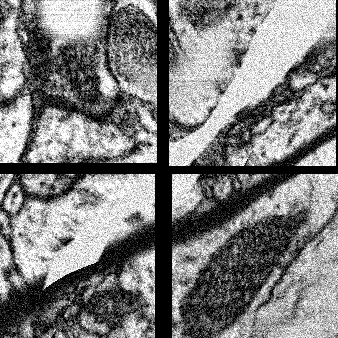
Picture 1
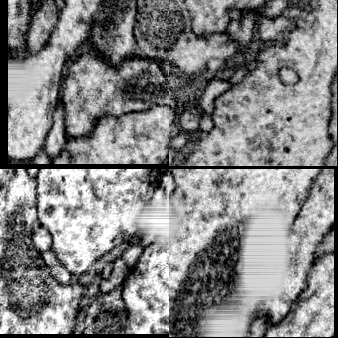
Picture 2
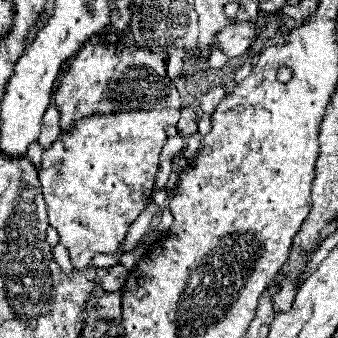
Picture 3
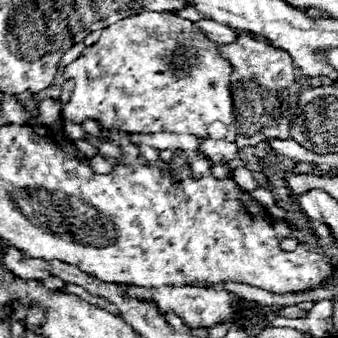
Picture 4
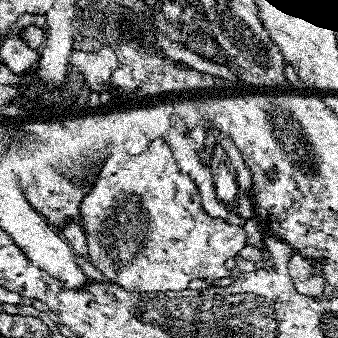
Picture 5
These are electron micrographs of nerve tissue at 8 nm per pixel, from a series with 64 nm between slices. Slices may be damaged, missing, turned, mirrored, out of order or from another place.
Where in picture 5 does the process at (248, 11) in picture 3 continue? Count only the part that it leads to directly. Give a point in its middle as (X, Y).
(14, 51)

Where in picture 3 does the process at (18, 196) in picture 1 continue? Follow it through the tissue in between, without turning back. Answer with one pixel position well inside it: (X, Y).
(50, 130)

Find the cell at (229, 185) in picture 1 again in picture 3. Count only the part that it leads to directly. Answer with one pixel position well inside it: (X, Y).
(187, 127)

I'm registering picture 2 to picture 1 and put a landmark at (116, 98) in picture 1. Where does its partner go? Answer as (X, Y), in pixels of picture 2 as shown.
(139, 67)

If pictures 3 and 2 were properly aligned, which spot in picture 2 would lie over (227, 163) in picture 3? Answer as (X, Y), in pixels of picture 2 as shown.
(226, 158)

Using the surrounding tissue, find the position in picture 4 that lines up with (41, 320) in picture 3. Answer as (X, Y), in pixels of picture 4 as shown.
(4, 48)

